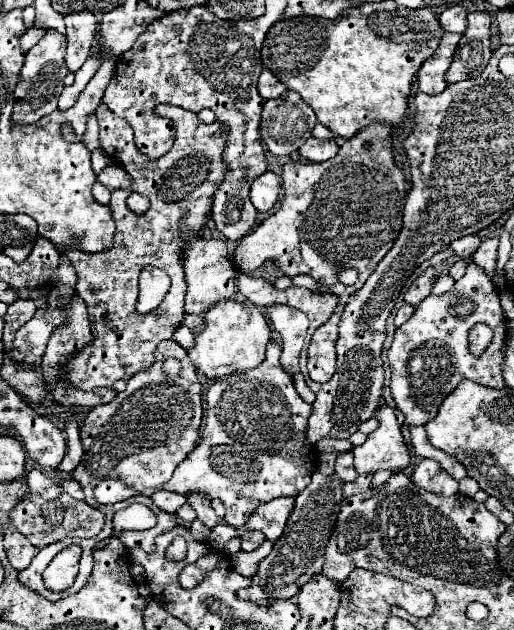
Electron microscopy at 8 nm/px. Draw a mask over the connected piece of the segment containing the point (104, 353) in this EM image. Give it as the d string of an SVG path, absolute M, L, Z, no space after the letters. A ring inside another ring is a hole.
M100 103L96 111L100 123L100 149L104 149L106 155L124 167L132 179L132 185L128 189L112 191L108 205L116 224L112 247L100 253L66 253L78 273L78 295L88 307L94 341L70 359L64 377L74 387L84 391L112 387L118 379L128 381L140 369L146 369L154 361L158 343L172 339L174 329L182 325L186 295L182 255L186 235L198 235L204 229L212 213L212 199L228 171L228 165L222 161L222 153L228 143L228 127L222 121L206 125L196 113L168 103L158 105L154 111L162 117L174 119L176 127L174 147L156 161L140 155L134 143L132 127L126 119L116 117L104 103ZM134 191L150 199L150 209L144 215L134 215L126 205L126 199ZM144 265L162 267L172 279L172 287L164 303L148 315L140 315L136 311L138 275Z

